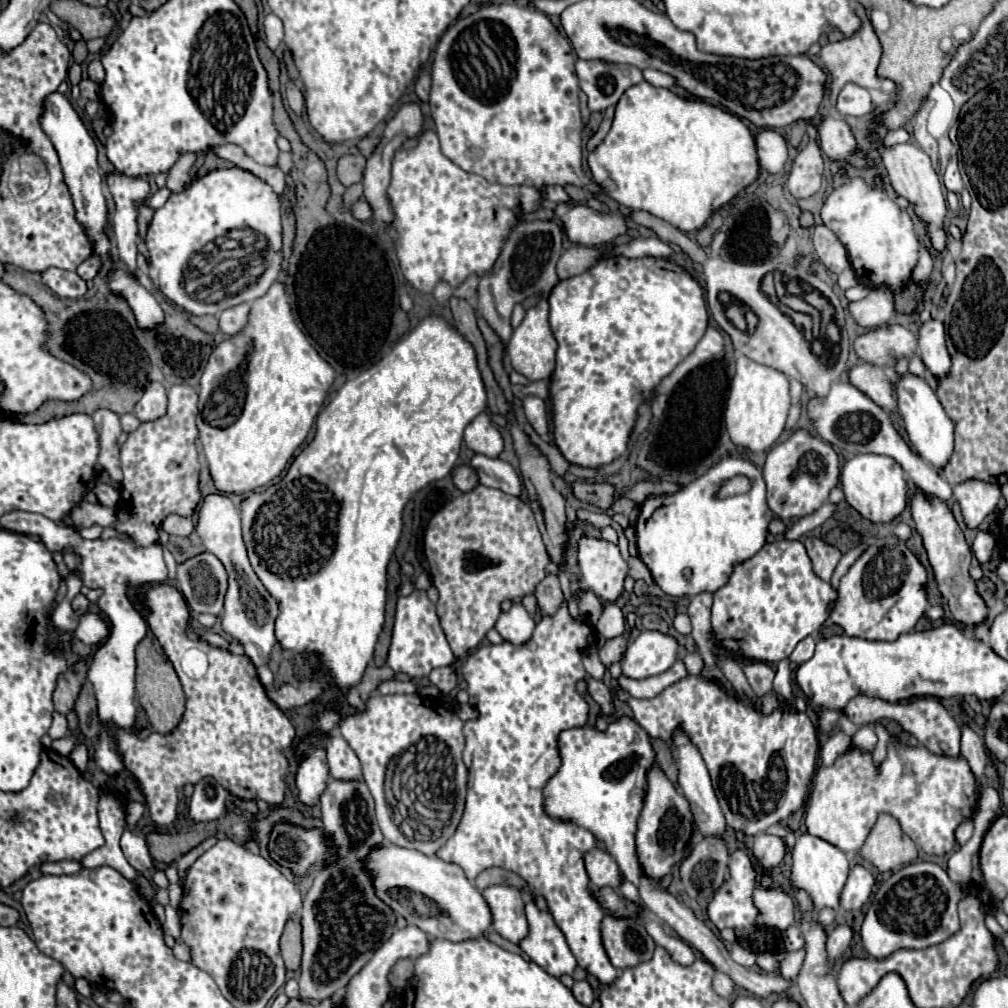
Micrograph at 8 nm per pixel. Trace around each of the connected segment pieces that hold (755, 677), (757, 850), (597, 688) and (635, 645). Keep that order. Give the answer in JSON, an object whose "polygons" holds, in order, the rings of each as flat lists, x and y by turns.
{"polygons":[[[744,662,742,670,744,670,756,696,764,696,772,690,774,670,766,662]],[[756,834,754,836,754,846,752,846,752,856,754,864,758,868,758,884,768,890,772,888,772,868,776,868,786,854,784,840,778,836,770,834]],[[586,674,586,686,588,686,588,694,600,704,602,712,604,714,614,714,614,708,612,708,612,694,608,690,608,686,596,678,592,678,590,674]],[[644,630,628,644,622,660,622,674,628,678,648,678,666,672,678,658,678,642,670,634]]]}

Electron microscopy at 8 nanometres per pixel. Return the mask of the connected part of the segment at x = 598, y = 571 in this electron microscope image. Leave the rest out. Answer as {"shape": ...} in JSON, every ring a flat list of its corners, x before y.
{"shape":[[582,538,578,544,578,560,582,578,572,580,572,594,578,596,578,590,592,590,604,600,616,600,624,590,624,578,628,566,620,556,616,544,606,540]]}

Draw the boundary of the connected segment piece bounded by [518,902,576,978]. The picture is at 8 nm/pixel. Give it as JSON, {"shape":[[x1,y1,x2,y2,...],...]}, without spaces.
{"shape":[[526,902,528,936,520,940,518,946,528,954,538,966,542,966,554,978,572,974,576,968,576,958,570,952,562,930,556,926,550,912,542,912,534,902]]}

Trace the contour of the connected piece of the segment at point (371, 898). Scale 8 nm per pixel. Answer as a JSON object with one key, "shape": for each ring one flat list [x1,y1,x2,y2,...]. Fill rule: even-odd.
{"shape":[[330,780,320,796,324,828,332,832,332,844,338,846,340,860,318,872,312,888,304,896,302,908,302,964,300,998,328,998,346,988,348,980,372,958,394,932,394,912,378,900,370,876,362,870,362,858,378,844,382,832,374,816,374,800,360,780]]}

